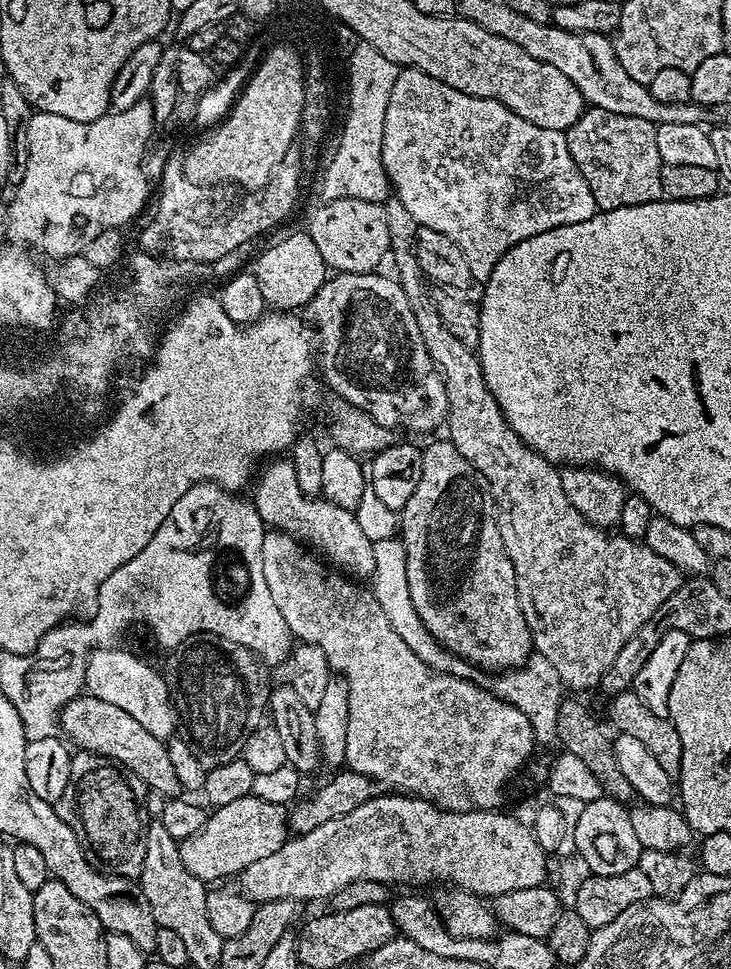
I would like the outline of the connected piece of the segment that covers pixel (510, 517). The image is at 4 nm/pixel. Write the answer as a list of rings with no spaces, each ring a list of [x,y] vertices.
[[[395,198],[389,199],[383,207],[386,212],[387,225],[389,226],[390,252],[392,256],[396,255],[395,279],[399,280],[402,290],[414,310],[414,322],[418,322],[418,330],[422,333],[422,342],[426,342],[426,354],[430,354],[430,358],[434,362],[436,369],[440,372],[442,382],[446,386],[446,402],[448,403],[448,419],[446,421],[446,429],[448,428],[448,432],[446,432],[447,439],[452,441],[452,446],[458,450],[458,454],[462,454],[462,458],[466,458],[466,462],[470,462],[470,466],[474,466],[474,470],[478,470],[478,474],[482,474],[482,478],[488,480],[488,485],[492,491],[492,503],[496,514],[498,534],[502,534],[502,546],[506,546],[506,554],[514,566],[514,578],[518,586],[518,602],[522,606],[522,614],[526,614],[526,626],[530,626],[532,647],[539,655],[546,658],[546,662],[550,662],[550,666],[554,666],[554,670],[558,670],[558,678],[563,682],[565,689],[595,689],[606,674],[606,670],[610,670],[610,666],[614,666],[614,658],[618,658],[619,652],[622,651],[622,646],[626,646],[626,642],[630,642],[630,638],[634,638],[634,634],[638,634],[638,630],[642,630],[643,624],[650,619],[650,614],[654,614],[654,610],[658,610],[658,606],[662,606],[662,602],[666,602],[666,598],[670,598],[670,594],[674,594],[674,590],[678,590],[678,586],[682,582],[682,573],[674,566],[670,566],[670,562],[666,562],[666,558],[661,558],[658,554],[654,554],[654,550],[647,548],[643,542],[631,540],[621,534],[609,534],[603,528],[596,528],[590,522],[586,522],[586,518],[582,518],[582,514],[578,514],[578,510],[572,505],[569,508],[558,508],[556,502],[554,502],[556,496],[565,498],[564,502],[566,504],[570,504],[570,499],[566,496],[565,491],[562,490],[562,478],[560,477],[557,465],[551,464],[549,460],[542,458],[542,454],[538,454],[530,446],[522,443],[520,435],[514,429],[510,428],[508,430],[508,436],[514,438],[516,446],[510,446],[508,452],[496,452],[496,415],[501,411],[498,402],[494,398],[494,394],[490,394],[490,390],[484,381],[484,375],[480,369],[480,357],[473,349],[462,346],[462,342],[458,342],[458,338],[454,338],[454,334],[450,334],[450,330],[446,330],[446,326],[442,322],[440,312],[437,310],[430,292],[428,296],[430,284],[424,272],[420,269],[420,260],[416,257],[414,251],[418,225],[410,214],[410,210],[406,210],[406,206],[402,206],[402,202]]]

